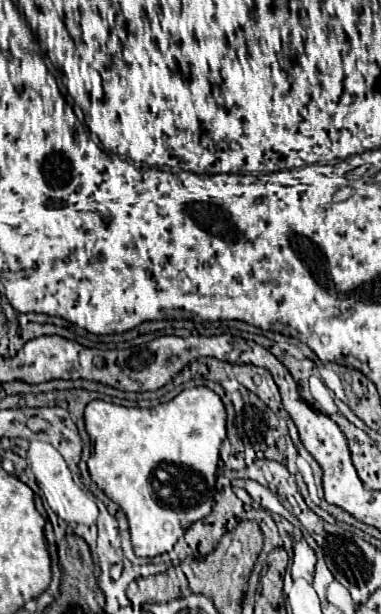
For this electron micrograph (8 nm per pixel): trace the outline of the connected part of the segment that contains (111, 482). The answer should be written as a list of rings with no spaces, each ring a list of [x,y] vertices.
[[[206,387],[184,389],[172,401],[152,409],[128,409],[106,401],[90,401],[84,419],[92,439],[92,457],[88,459],[90,475],[126,513],[134,553],[138,557],[154,557],[170,551],[192,521],[198,521],[212,511],[216,469],[220,461],[218,449],[226,437],[226,409],[214,391]]]

